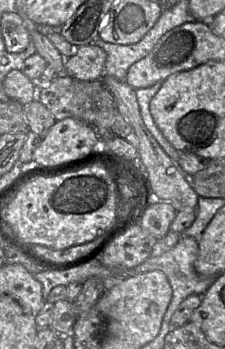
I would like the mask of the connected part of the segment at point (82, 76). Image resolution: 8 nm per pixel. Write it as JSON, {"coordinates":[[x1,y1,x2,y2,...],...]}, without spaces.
{"coordinates":[[94,44,76,46,75,53,65,58,68,76,79,81,96,81,104,78,106,52]]}

